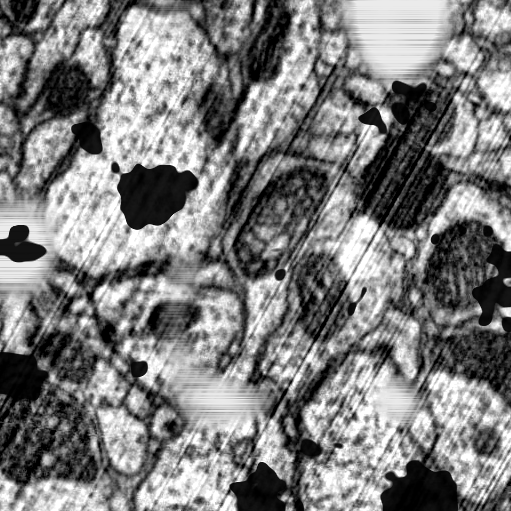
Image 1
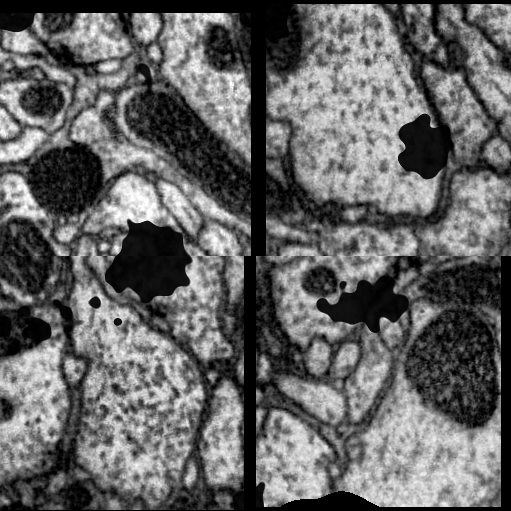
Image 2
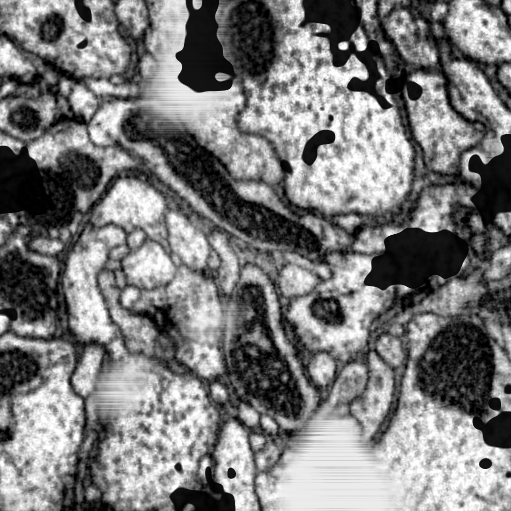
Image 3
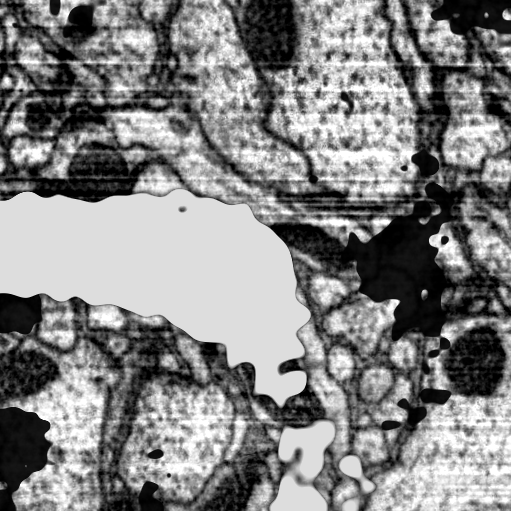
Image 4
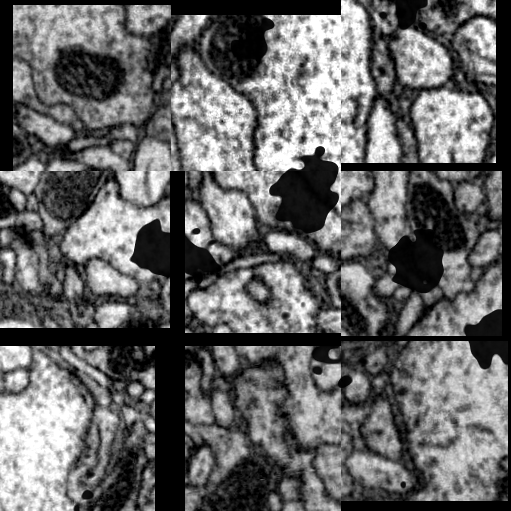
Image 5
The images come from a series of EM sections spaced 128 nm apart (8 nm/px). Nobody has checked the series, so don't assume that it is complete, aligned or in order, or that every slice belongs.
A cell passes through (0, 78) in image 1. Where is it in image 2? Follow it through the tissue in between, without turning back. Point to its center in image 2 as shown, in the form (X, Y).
(501, 18)

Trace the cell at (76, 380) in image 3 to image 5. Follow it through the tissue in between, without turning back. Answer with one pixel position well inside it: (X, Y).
(110, 315)

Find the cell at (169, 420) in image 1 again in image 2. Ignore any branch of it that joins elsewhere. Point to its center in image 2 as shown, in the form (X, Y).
(318, 358)

